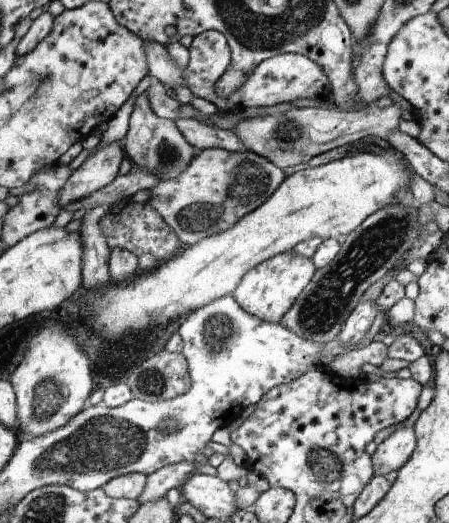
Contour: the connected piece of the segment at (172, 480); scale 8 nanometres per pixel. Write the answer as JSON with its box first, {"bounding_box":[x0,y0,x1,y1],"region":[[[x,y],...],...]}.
{"bounding_box":[140,461,197,503],"region":[[[181,461],[166,467],[163,467],[156,474],[149,476],[147,490],[142,494],[140,503],[148,503],[163,497],[176,488],[181,490],[182,486],[189,480],[190,476],[195,473],[197,464],[192,461]]]}

